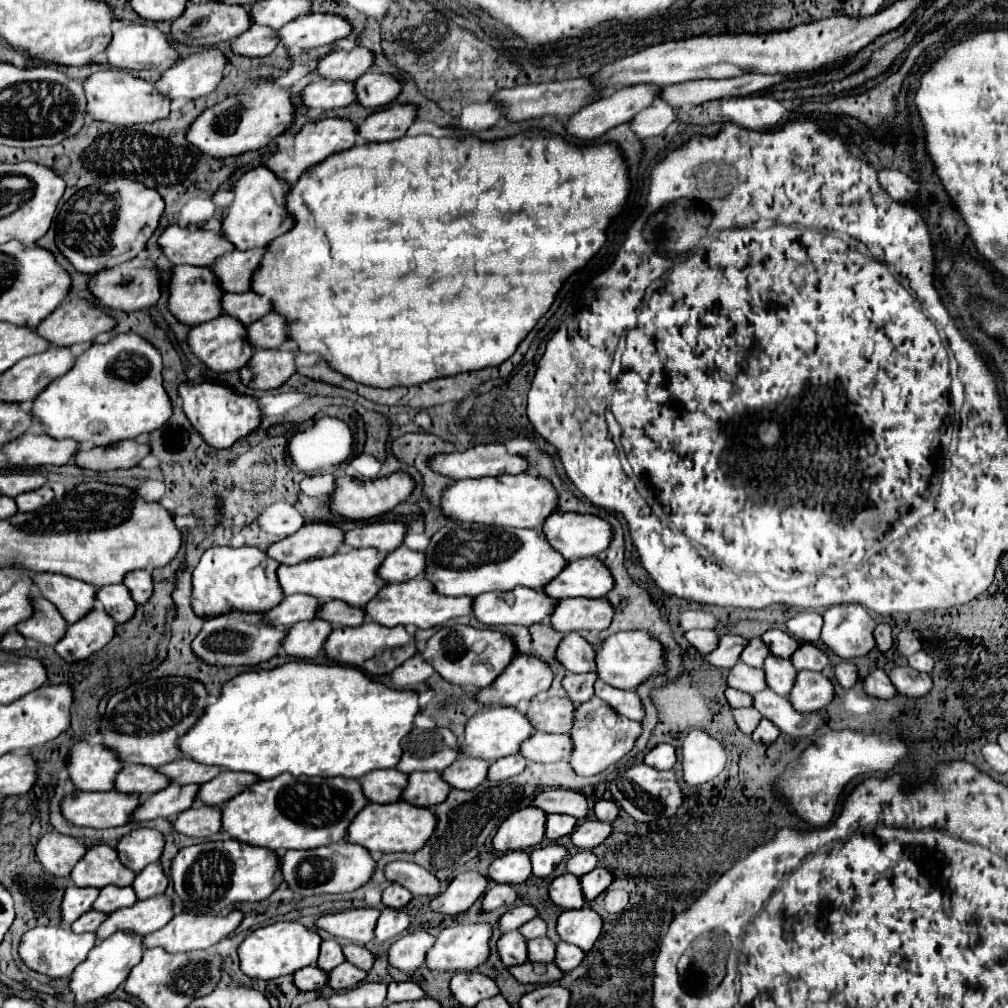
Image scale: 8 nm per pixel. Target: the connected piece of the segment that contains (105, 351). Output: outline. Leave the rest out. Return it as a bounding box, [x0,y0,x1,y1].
[32,333,172,445]

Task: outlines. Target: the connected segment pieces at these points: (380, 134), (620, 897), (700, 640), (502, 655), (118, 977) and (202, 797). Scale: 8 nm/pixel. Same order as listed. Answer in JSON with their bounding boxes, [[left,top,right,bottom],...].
[[358,103,418,141],[604,887,629,913],[686,629,718,655],[420,625,516,689],[70,931,144,1005],[196,771,258,807]]

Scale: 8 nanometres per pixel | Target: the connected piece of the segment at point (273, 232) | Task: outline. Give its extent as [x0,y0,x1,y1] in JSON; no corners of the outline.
[222,167,292,251]

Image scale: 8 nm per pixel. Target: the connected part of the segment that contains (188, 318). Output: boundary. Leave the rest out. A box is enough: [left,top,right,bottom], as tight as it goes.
[170,265,224,327]

